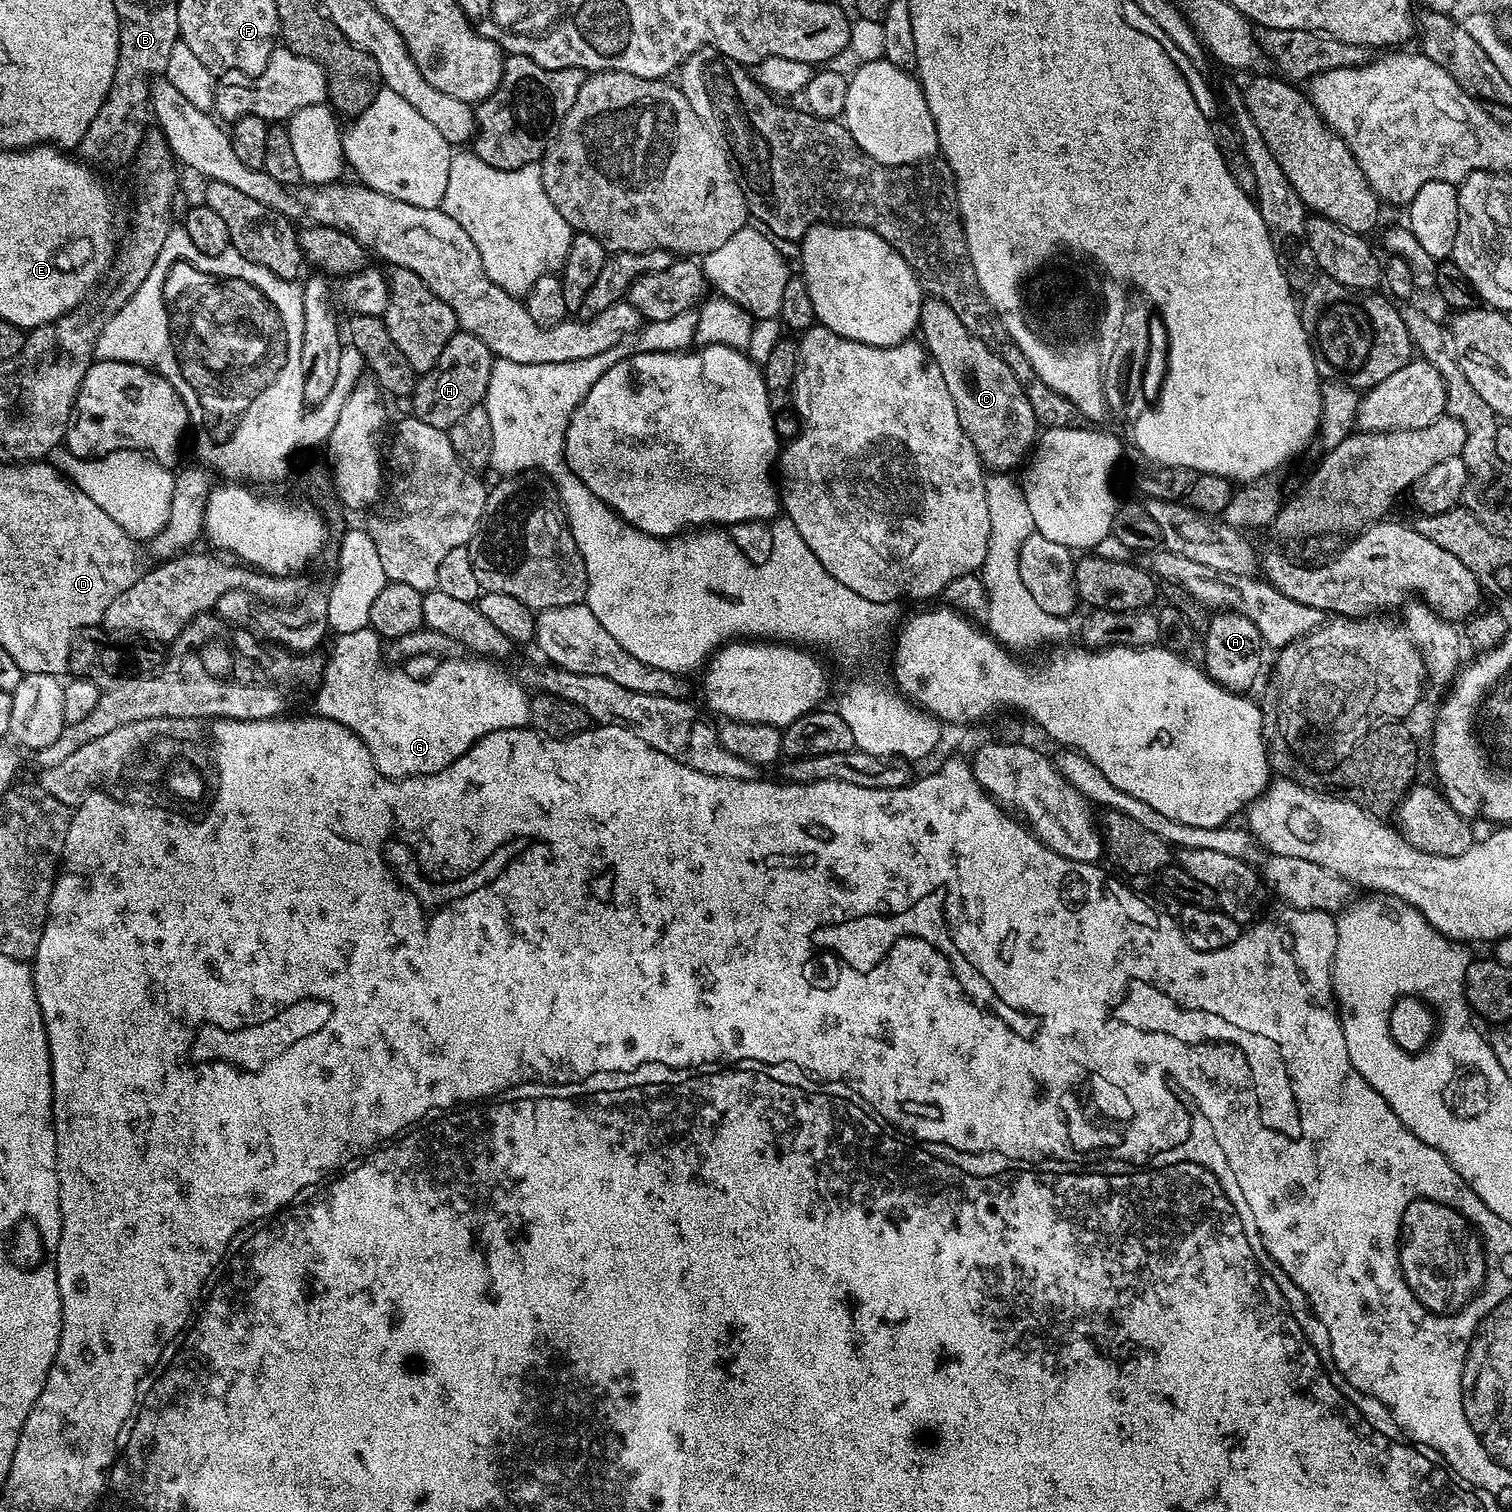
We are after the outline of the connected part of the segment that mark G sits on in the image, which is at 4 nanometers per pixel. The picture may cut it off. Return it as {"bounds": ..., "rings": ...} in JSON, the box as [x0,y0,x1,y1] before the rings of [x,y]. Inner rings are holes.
{"bounds":[314,626,529,780],"rings":[[[370,626],[353,628],[356,628],[353,632],[342,633],[333,642],[332,653],[327,653],[324,678],[314,692],[315,711],[355,732],[366,750],[370,750],[370,758],[383,776],[400,780],[403,776],[434,774],[450,766],[450,762],[462,758],[462,754],[466,754],[466,750],[470,750],[470,746],[486,734],[503,728],[523,728],[528,724],[529,693],[515,675],[508,673],[507,676],[502,669],[492,665],[495,663],[484,658],[444,658],[427,679],[415,680],[399,667],[385,663],[382,659],[382,638],[374,629]]]}

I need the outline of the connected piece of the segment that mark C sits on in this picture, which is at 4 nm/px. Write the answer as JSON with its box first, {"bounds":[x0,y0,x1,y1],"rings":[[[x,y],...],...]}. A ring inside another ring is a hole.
{"bounds":[919,298,1038,473],"rings":[[[928,298],[920,305],[919,335],[929,357],[936,363],[938,370],[942,370],[942,378],[946,378],[946,390],[950,390],[950,398],[954,398],[954,410],[958,410],[958,422],[970,438],[974,450],[980,455],[980,463],[985,469],[993,473],[1011,473],[1011,468],[1016,468],[1025,463],[1030,449],[1038,439],[1038,425],[1036,415],[1030,406],[1030,398],[1026,398],[1024,386],[1018,382],[1018,378],[1006,366],[999,351],[987,348],[974,334],[962,326],[962,318],[946,306],[946,302],[935,298]]]}

